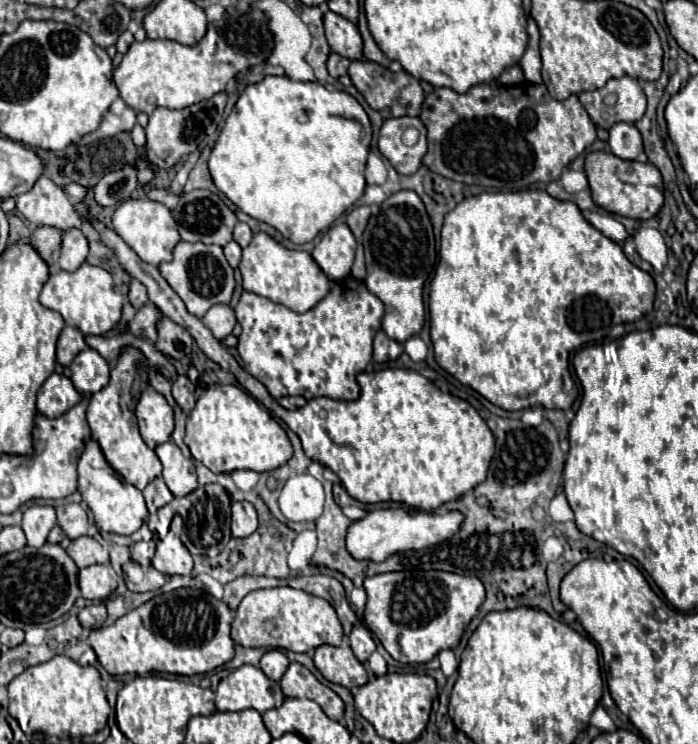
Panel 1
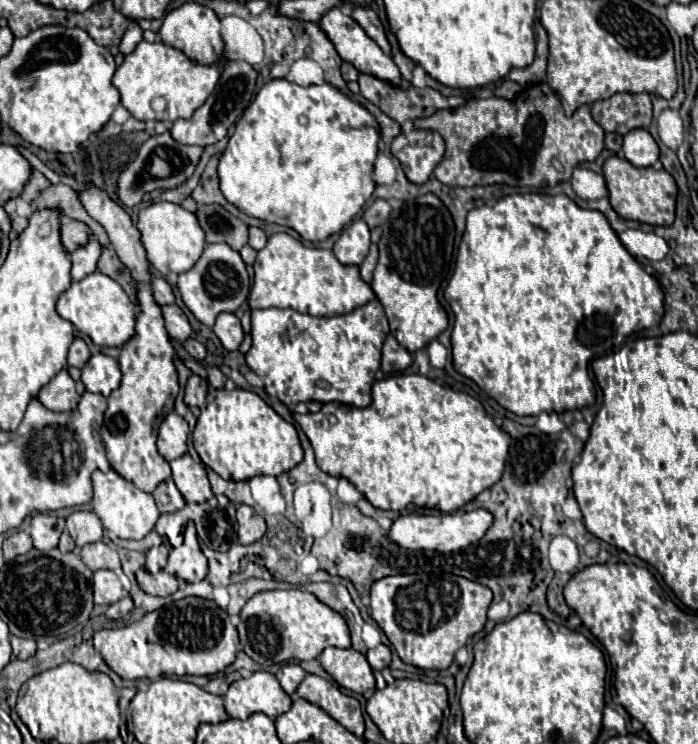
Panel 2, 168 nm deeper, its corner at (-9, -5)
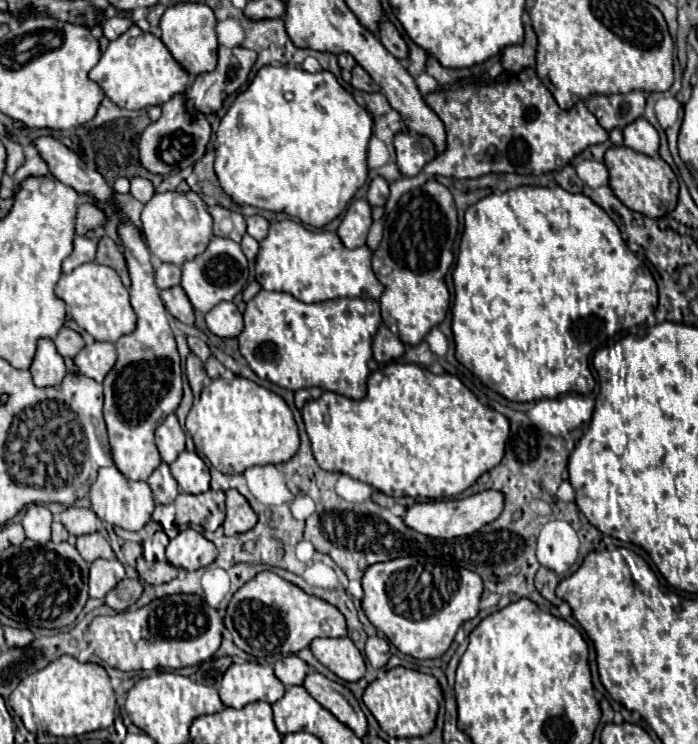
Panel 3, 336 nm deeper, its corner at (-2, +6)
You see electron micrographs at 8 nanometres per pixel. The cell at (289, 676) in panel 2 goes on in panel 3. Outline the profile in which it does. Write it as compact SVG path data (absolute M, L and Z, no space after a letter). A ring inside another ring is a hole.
M298 655L282 657L274 665L274 675L284 683L284 687L302 685L308 671L310 671L310 667Z

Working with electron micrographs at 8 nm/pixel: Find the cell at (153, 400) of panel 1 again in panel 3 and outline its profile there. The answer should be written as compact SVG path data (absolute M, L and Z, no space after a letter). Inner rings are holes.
M170 413L156 429L156 447L162 455L162 461L172 463L178 457L178 453L184 451L184 441L186 441L186 437L178 423L178 417L174 413Z

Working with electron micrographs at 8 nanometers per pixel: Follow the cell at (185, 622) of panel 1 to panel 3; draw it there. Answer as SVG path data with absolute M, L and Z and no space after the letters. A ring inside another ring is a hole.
M180 593L154 599L136 611L94 617L88 627L88 641L104 663L120 671L182 669L208 661L222 643L222 631L222 617L204 601L204 597Z

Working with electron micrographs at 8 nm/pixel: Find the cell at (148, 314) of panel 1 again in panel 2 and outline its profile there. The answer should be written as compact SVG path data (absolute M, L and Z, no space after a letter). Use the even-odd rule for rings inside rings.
M177 304L163 306L163 318L165 318L165 328L173 340L185 342L191 336L191 324L185 312Z

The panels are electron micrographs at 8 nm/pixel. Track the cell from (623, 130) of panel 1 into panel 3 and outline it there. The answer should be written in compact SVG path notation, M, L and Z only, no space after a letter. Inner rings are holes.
M636 119L630 125L626 125L622 129L624 133L624 145L634 149L636 153L648 155L648 157L656 157L658 155L658 131L644 119Z

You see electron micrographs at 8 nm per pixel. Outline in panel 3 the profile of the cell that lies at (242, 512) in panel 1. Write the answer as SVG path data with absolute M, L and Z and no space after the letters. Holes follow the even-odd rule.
M226 491L226 521L224 521L224 533L226 536L234 536L236 533L246 533L256 525L258 517L248 505L248 501L236 491Z

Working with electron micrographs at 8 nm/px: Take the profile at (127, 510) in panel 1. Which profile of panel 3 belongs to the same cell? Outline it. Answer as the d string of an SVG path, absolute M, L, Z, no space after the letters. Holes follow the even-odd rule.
M114 465L98 469L98 477L90 487L90 501L92 501L92 511L106 523L118 525L128 531L140 531L148 521L154 511L154 499L148 483L144 481L130 481L126 479Z

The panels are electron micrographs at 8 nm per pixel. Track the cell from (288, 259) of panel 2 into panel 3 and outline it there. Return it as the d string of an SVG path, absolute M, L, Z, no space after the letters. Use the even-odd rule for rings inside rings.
M294 221L272 223L268 235L260 241L256 255L256 281L264 291L290 293L304 303L322 303L338 297L380 299L382 285L376 281L370 265L370 249L346 249L336 233L308 231Z

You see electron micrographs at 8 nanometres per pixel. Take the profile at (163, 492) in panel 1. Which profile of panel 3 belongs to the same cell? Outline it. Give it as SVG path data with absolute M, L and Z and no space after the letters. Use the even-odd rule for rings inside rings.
M162 463L150 477L148 477L148 485L154 493L154 501L156 503L172 503L178 495L178 483L172 477L168 463Z

